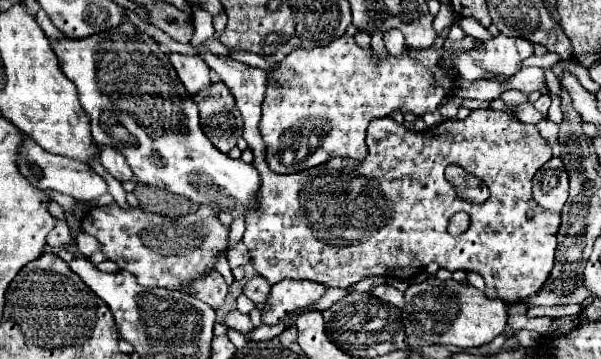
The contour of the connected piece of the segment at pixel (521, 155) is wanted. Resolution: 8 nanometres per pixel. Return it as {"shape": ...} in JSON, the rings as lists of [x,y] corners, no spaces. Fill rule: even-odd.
{"shape":[[[198,46],[196,50],[202,60],[220,74],[222,82],[236,98],[236,106],[244,118],[242,138],[254,154],[252,166],[260,174],[260,190],[256,196],[256,208],[246,212],[246,232],[242,242],[250,252],[256,272],[270,284],[294,278],[318,282],[326,288],[344,288],[368,276],[394,276],[404,280],[426,268],[430,262],[438,262],[440,268],[450,272],[464,270],[480,274],[486,280],[486,296],[500,298],[508,304],[524,302],[528,296],[542,290],[548,272],[554,266],[560,212],[538,210],[532,198],[532,178],[552,158],[550,144],[540,136],[534,124],[522,124],[508,112],[476,109],[464,120],[462,134],[438,134],[436,130],[426,130],[426,134],[422,134],[408,132],[392,118],[376,118],[366,130],[368,156],[364,160],[330,158],[322,166],[282,176],[268,168],[264,142],[258,132],[266,72],[256,66],[216,56],[206,46]],[[450,164],[480,178],[490,188],[490,198],[484,204],[468,204],[458,198],[450,182],[444,178],[444,170]],[[462,210],[470,216],[470,228],[460,236],[450,236],[446,232],[448,220]]]}

